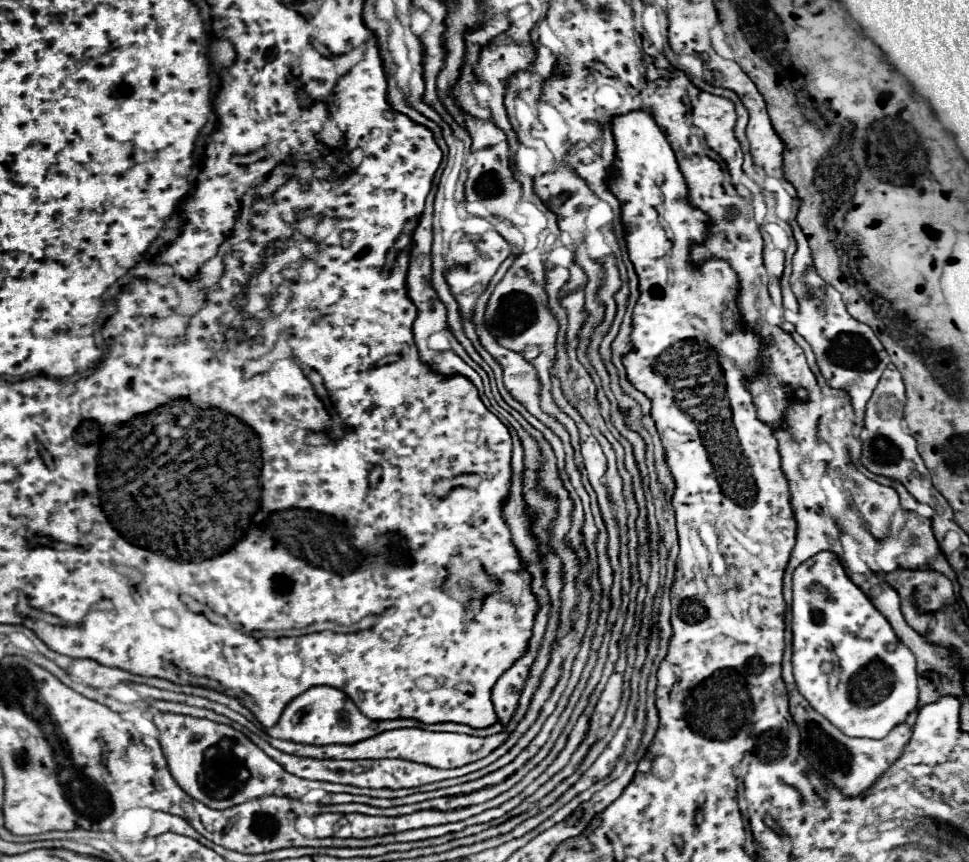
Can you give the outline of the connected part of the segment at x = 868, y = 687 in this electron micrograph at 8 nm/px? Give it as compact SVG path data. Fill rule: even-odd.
M819 552L817 556L811 556L811 558L805 560L801 566L797 566L797 570L793 572L793 606L791 606L791 610L793 610L793 674L795 674L795 680L797 680L799 692L805 696L805 700L807 700L819 714L823 714L823 716L825 716L831 724L835 724L843 734L859 738L885 738L885 736L891 732L891 728L895 728L897 724L905 722L907 714L917 708L917 672L915 672L915 656L913 656L911 650L905 648L905 644L893 634L893 630L891 630L887 618L871 604L871 600L863 594L863 590L861 590L857 584L853 584L853 580L847 576L843 564L839 562L837 554L833 554L833 552ZM833 640L837 640L835 652L833 652L833 644L831 644ZM889 643L895 644L896 649L894 651L887 649L886 645ZM867 662L871 664L871 670L863 670L863 672L861 672L861 666L865 666Z

